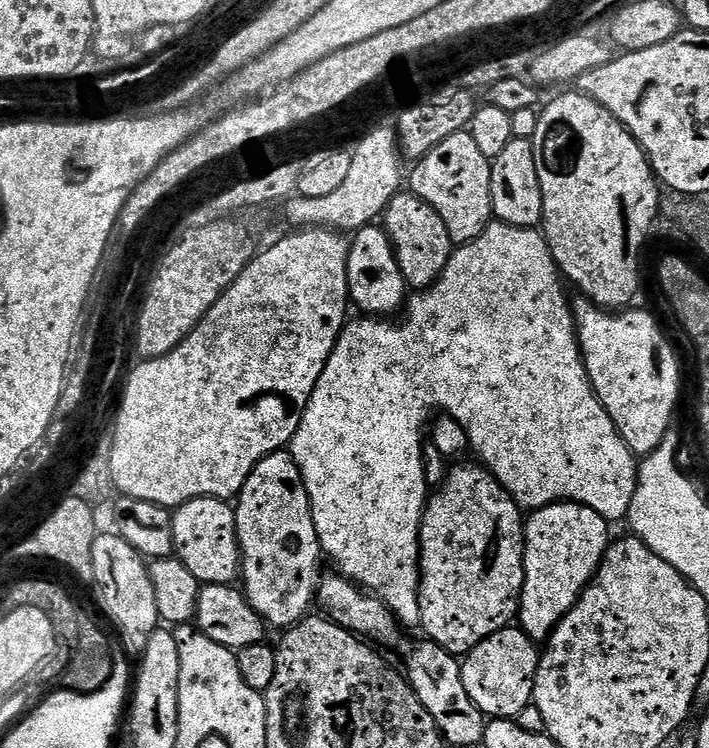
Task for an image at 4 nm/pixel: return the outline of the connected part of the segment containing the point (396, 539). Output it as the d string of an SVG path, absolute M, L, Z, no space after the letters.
M493 222L478 238L455 249L444 273L427 290L420 290L407 301L397 324L388 318L360 318L345 323L344 330L336 340L334 350L314 386L306 410L300 419L300 429L294 434L290 451L304 479L306 494L310 498L314 530L320 539L323 555L336 564L341 573L354 584L360 585L371 595L380 597L384 605L396 615L405 629L416 628L420 623L420 523L424 518L424 506L428 503L430 489L424 473L422 450L424 440L420 431L429 423L428 412L448 410L452 403L464 400L464 380L460 375L464 368L460 364L480 364L480 456L483 467L495 476L497 482L512 495L512 499L524 510L545 508L551 504L571 502L593 508L609 522L623 521L630 510L630 502L636 493L638 460L618 434L610 414L598 402L586 374L584 355L580 353L580 339L576 336L576 320L572 316L572 304L564 293L566 289L562 273L550 254L550 246L544 241L543 231L536 228L519 228L509 224Z

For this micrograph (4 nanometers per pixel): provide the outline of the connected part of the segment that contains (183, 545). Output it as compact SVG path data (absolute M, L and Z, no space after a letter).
M203 496L186 502L172 512L175 559L180 560L198 578L201 585L235 585L242 572L240 543L236 533L236 509L229 501Z

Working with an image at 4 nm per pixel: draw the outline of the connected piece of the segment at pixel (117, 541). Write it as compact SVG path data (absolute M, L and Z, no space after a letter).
M115 534L97 535L92 551L94 587L100 591L100 604L110 623L120 635L120 644L128 652L142 654L162 621L158 614L158 601L154 599L154 586L150 582L148 564L130 546Z

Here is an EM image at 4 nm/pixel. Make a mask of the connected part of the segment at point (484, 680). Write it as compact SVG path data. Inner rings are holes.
M509 626L490 634L490 638L478 642L478 646L474 646L474 650L463 657L460 665L462 686L466 686L470 702L474 702L474 706L478 706L485 717L515 718L532 703L541 655L537 641L531 640L519 626Z

